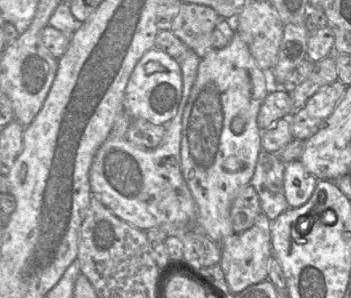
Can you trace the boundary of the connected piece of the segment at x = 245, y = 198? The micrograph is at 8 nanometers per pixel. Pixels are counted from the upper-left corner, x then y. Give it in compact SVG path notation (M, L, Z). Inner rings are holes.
M248 184L243 188L231 205L231 221L235 233L249 229L262 212L259 196L255 188Z

